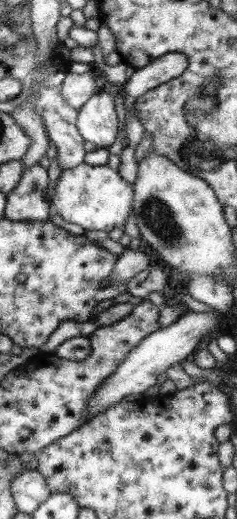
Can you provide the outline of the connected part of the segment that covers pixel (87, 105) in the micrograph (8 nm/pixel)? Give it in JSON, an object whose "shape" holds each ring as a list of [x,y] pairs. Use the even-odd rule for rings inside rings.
{"shape":[[[97,90],[77,111],[79,134],[97,149],[107,148],[115,140],[117,122],[114,100],[102,90]]]}

